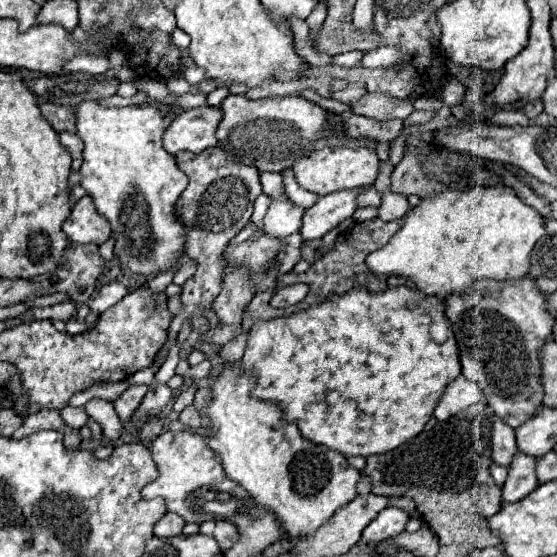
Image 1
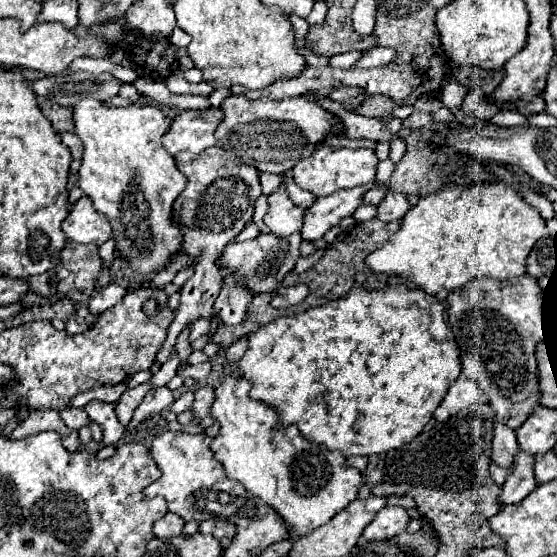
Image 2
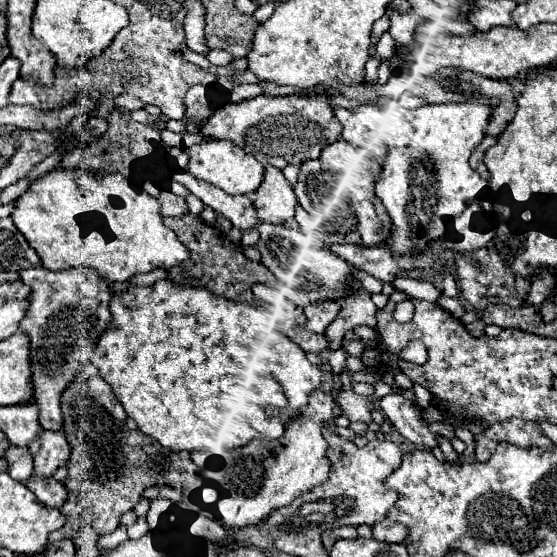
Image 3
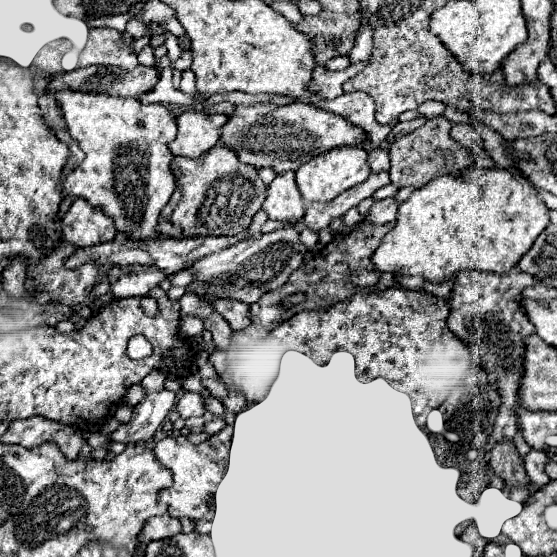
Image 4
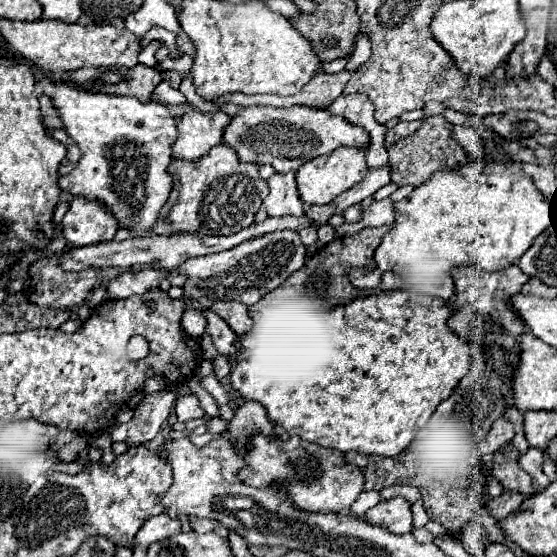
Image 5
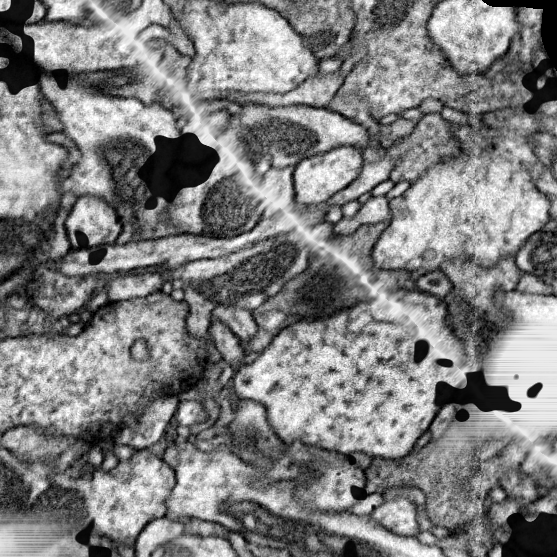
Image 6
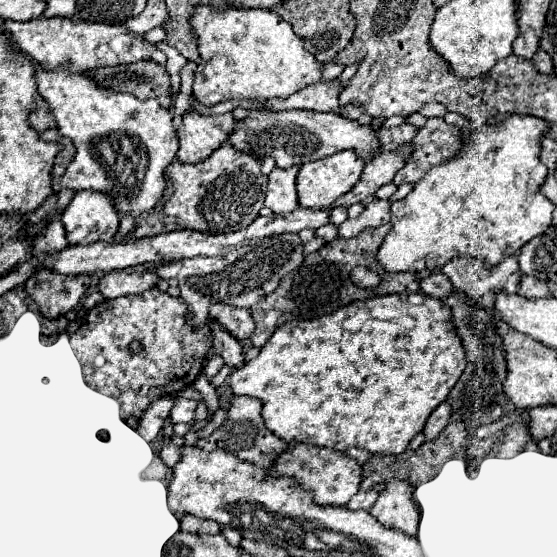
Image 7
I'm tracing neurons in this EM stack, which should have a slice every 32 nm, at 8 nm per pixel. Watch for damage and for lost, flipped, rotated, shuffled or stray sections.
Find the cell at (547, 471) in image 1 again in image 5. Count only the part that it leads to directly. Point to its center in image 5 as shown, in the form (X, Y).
(531, 463)

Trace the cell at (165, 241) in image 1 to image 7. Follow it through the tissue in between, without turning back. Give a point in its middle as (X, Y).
(143, 132)

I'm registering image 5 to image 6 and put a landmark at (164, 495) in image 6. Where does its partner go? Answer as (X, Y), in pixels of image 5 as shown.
(161, 492)

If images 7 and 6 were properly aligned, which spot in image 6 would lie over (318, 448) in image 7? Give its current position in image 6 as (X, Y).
(321, 451)

